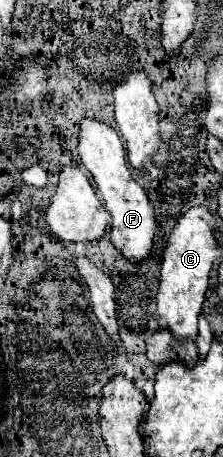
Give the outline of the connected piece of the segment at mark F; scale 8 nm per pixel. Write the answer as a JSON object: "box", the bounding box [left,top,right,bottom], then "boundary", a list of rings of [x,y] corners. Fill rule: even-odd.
{"box":[77,119,155,263],"boundary":[[[81,119],[79,133],[77,133],[77,151],[83,165],[93,175],[95,187],[101,193],[105,209],[111,213],[111,241],[115,249],[129,261],[141,263],[149,257],[153,247],[153,233],[155,233],[155,215],[153,207],[147,199],[143,187],[131,177],[131,171],[125,161],[125,149],[117,129],[101,119]]]}

